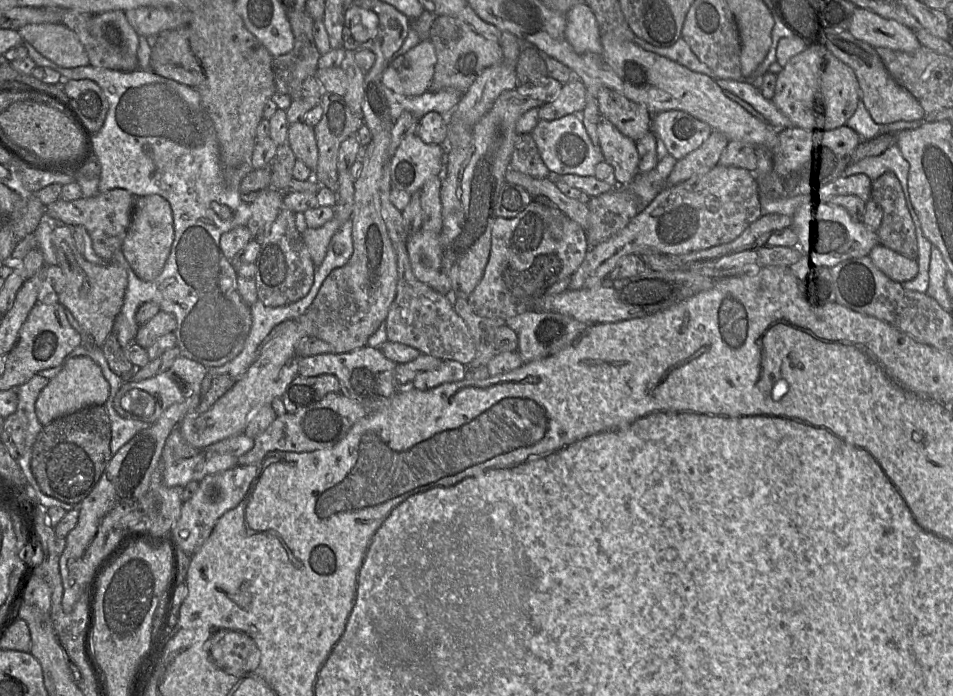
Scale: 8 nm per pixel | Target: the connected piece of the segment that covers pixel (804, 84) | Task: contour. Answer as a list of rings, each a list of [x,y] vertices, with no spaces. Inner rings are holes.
[[[810,43],[803,51],[792,56],[776,77],[775,94],[771,101],[796,128],[829,130],[844,126],[856,112],[861,99],[861,89],[855,71],[822,43]]]

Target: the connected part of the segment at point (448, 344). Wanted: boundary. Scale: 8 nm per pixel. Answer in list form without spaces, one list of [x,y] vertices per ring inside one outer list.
[[[404,111],[396,120],[391,131],[388,159],[383,167],[380,182],[381,214],[397,255],[398,283],[394,301],[386,318],[386,334],[391,342],[399,342],[418,349],[421,353],[445,360],[455,360],[465,366],[475,357],[475,344],[465,321],[456,313],[446,295],[419,281],[412,270],[408,251],[407,234],[402,212],[390,200],[392,189],[390,160],[400,143],[409,135],[416,134],[419,120]]]

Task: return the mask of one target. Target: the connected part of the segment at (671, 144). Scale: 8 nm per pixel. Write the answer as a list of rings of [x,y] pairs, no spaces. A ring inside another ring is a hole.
[[[681,110],[659,112],[652,118],[652,132],[662,140],[669,155],[677,161],[699,148],[708,139],[712,130],[707,123]]]

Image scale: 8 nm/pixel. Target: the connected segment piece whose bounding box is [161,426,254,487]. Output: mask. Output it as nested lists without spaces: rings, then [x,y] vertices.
[[[176,426],[166,439],[162,451],[163,481],[168,487],[185,487],[190,481],[200,482],[209,474],[222,472],[239,465],[238,458],[251,450],[253,446],[254,439],[241,433],[209,446],[193,447],[185,441],[179,427]]]

